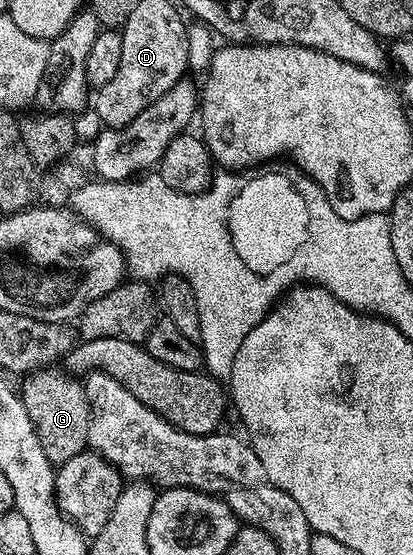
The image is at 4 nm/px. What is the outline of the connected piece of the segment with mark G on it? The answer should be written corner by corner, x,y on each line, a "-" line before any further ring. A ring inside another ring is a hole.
47,367
29,374
20,385
20,396
28,411
28,419
36,427
40,447
48,455
51,465
64,464
72,455
87,448
88,427
90,426
90,404
86,398
83,382
62,367

